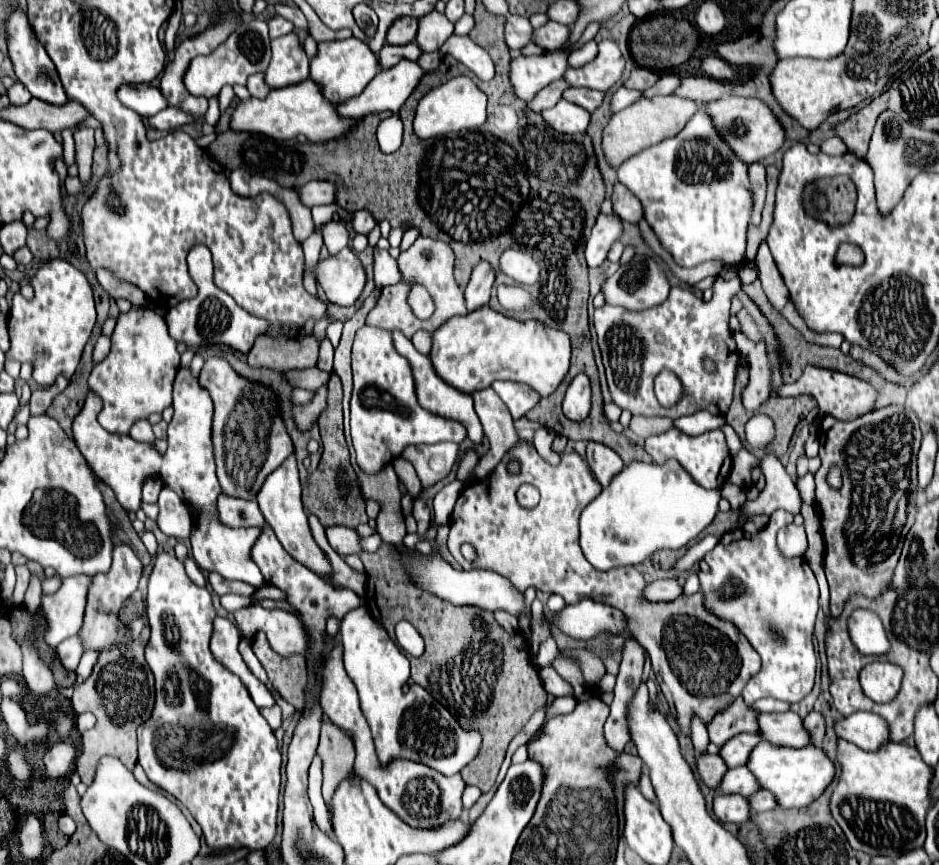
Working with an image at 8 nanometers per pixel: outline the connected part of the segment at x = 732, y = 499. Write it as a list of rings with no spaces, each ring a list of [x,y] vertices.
[[[725,482],[723,486],[721,486],[721,496],[725,498],[725,500],[729,500],[729,504],[731,504],[731,510],[737,510],[737,508],[741,508],[741,504],[745,502],[745,492],[739,488],[739,486],[731,486],[729,482]]]

